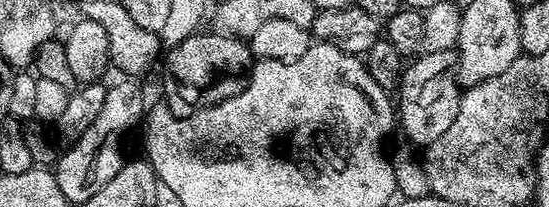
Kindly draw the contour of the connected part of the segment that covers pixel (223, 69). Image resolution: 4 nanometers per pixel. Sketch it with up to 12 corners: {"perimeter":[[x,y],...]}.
{"perimeter":[[187,34],[164,55],[164,105],[179,118],[247,85],[248,41]]}

